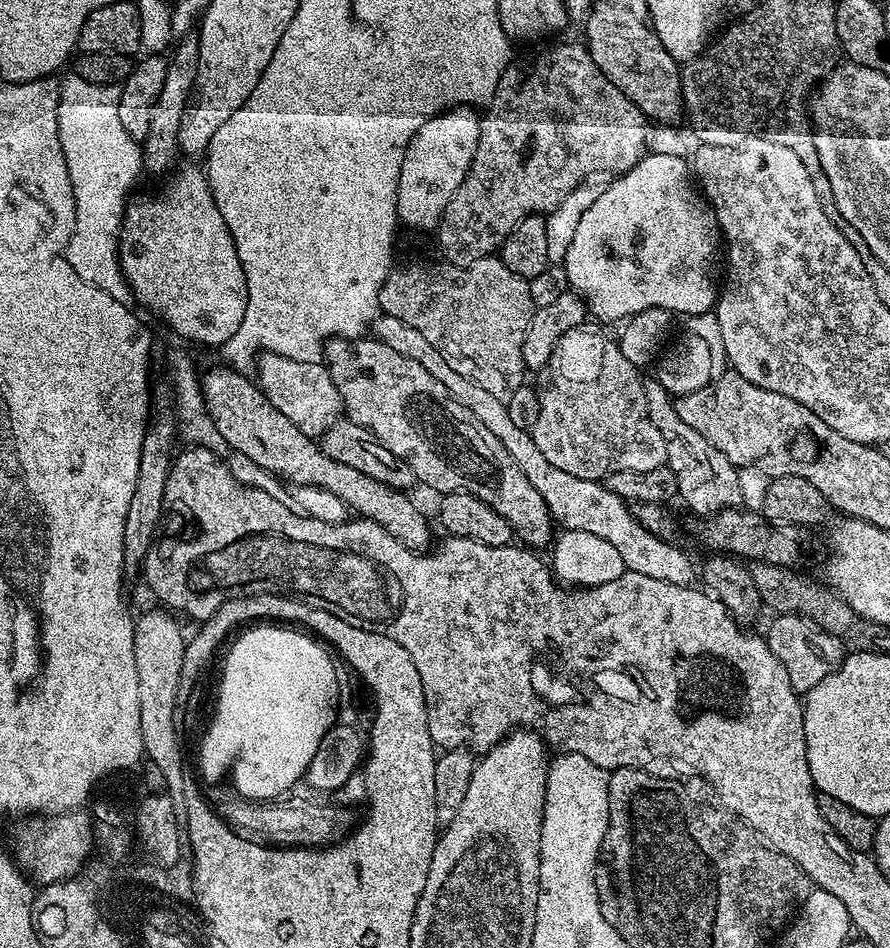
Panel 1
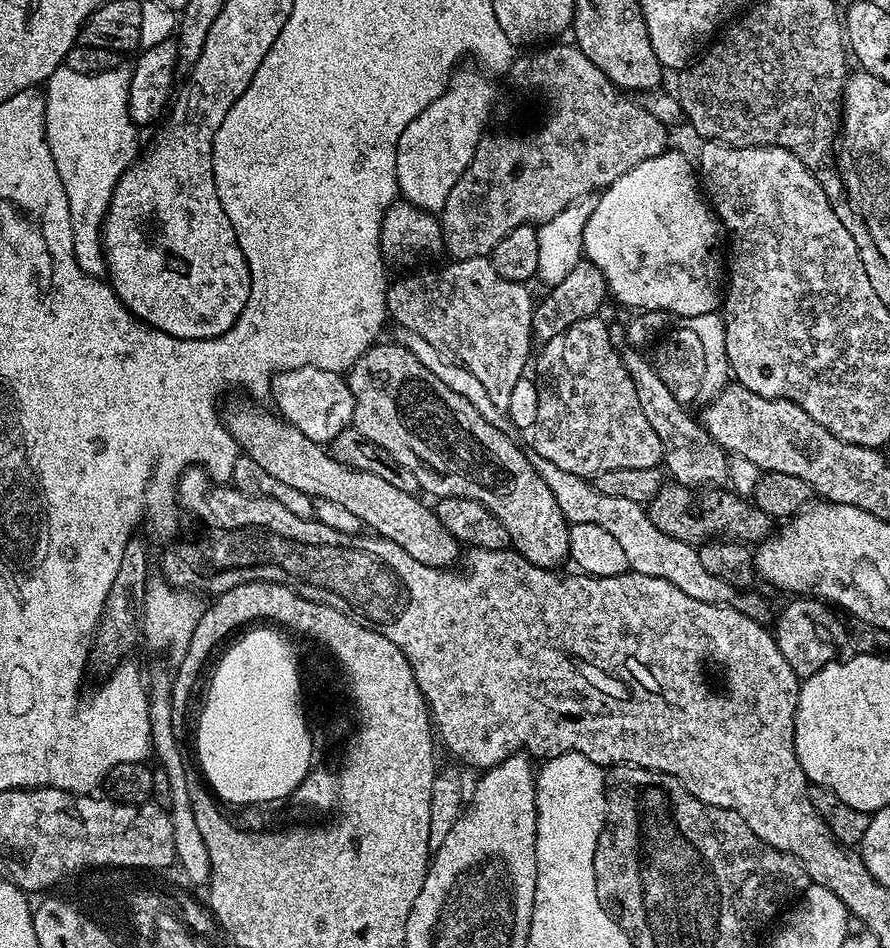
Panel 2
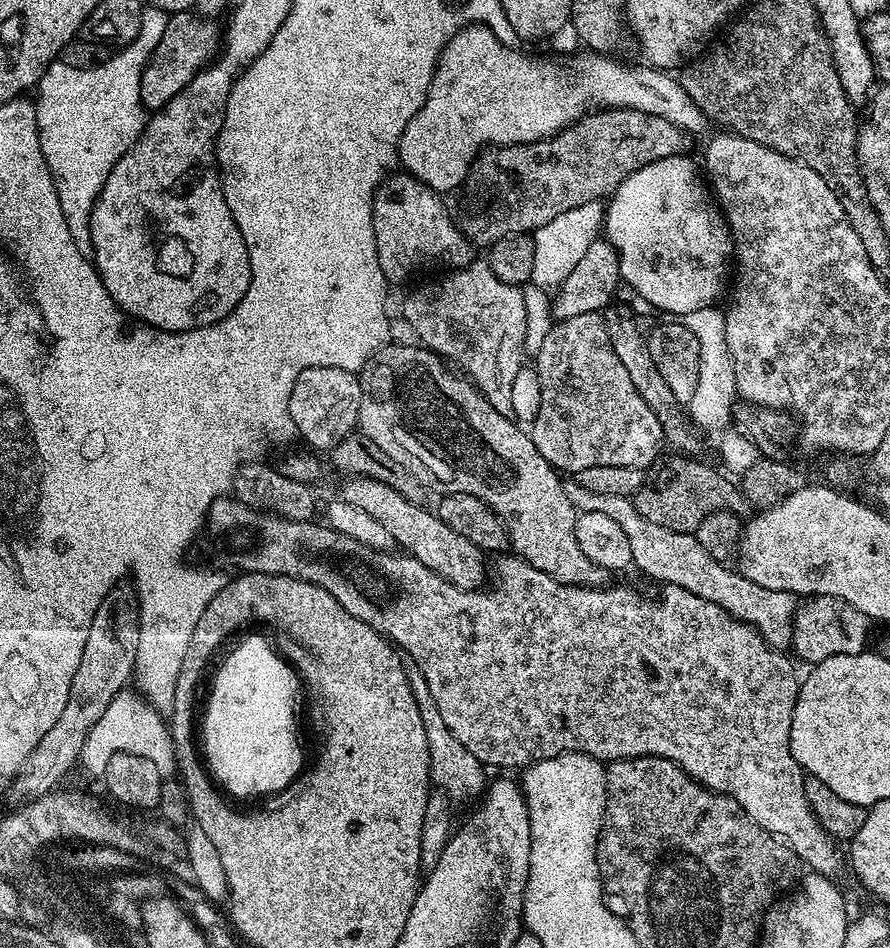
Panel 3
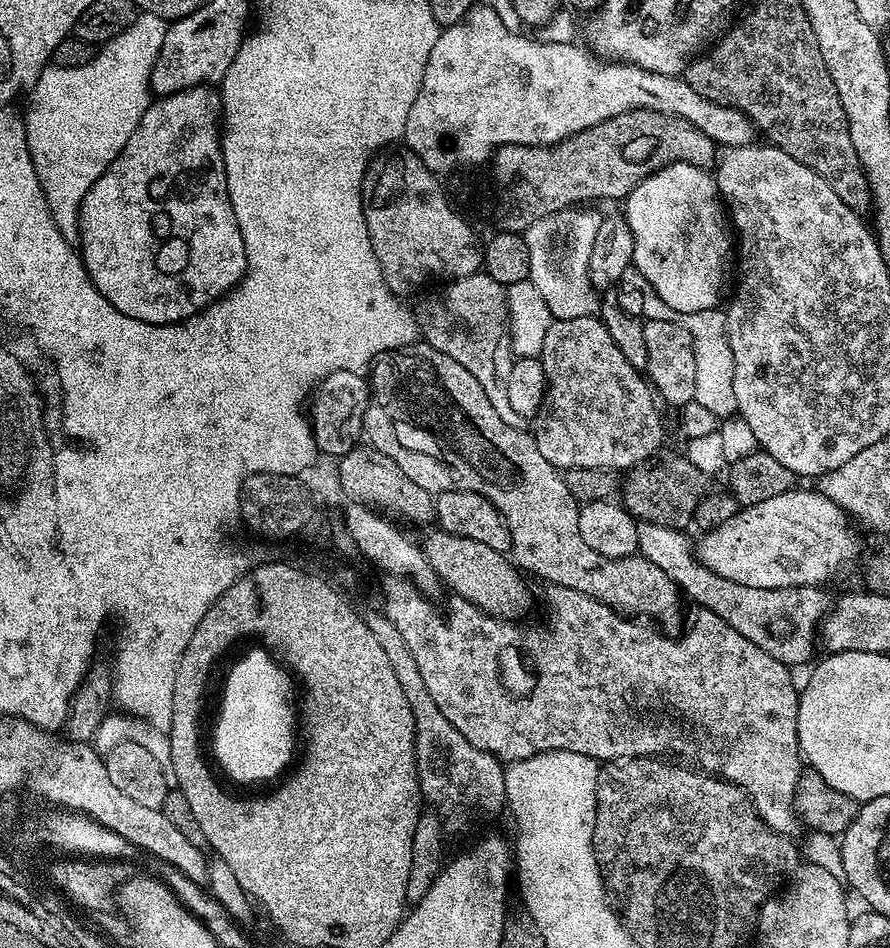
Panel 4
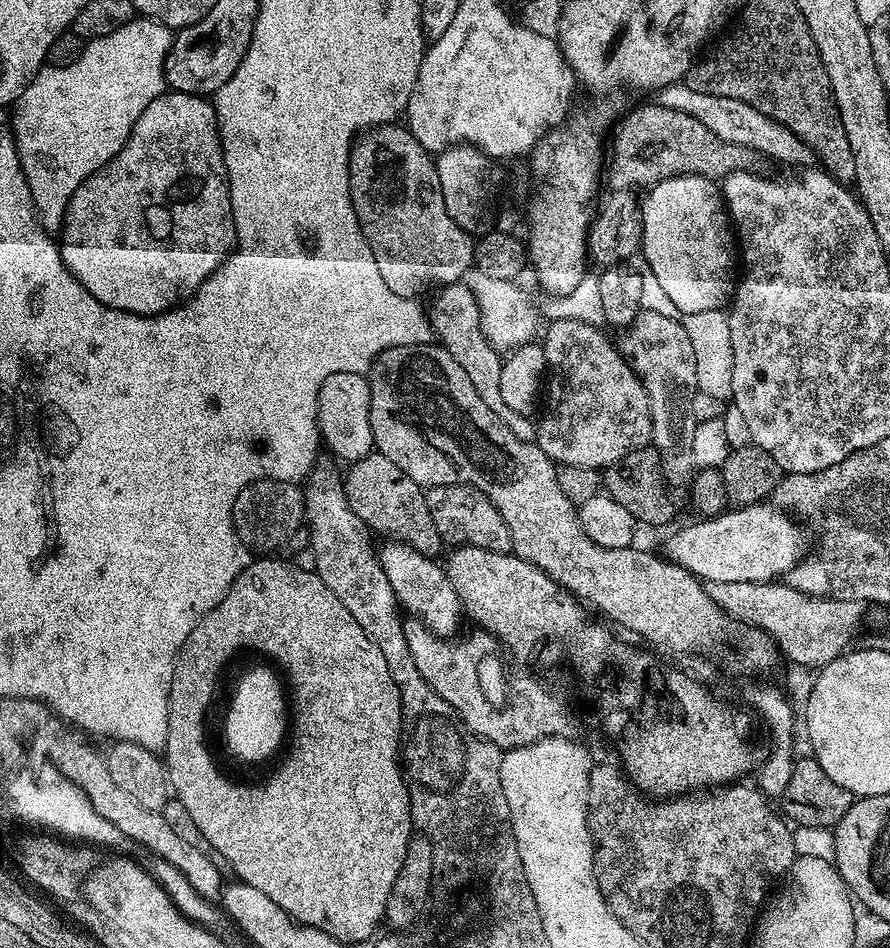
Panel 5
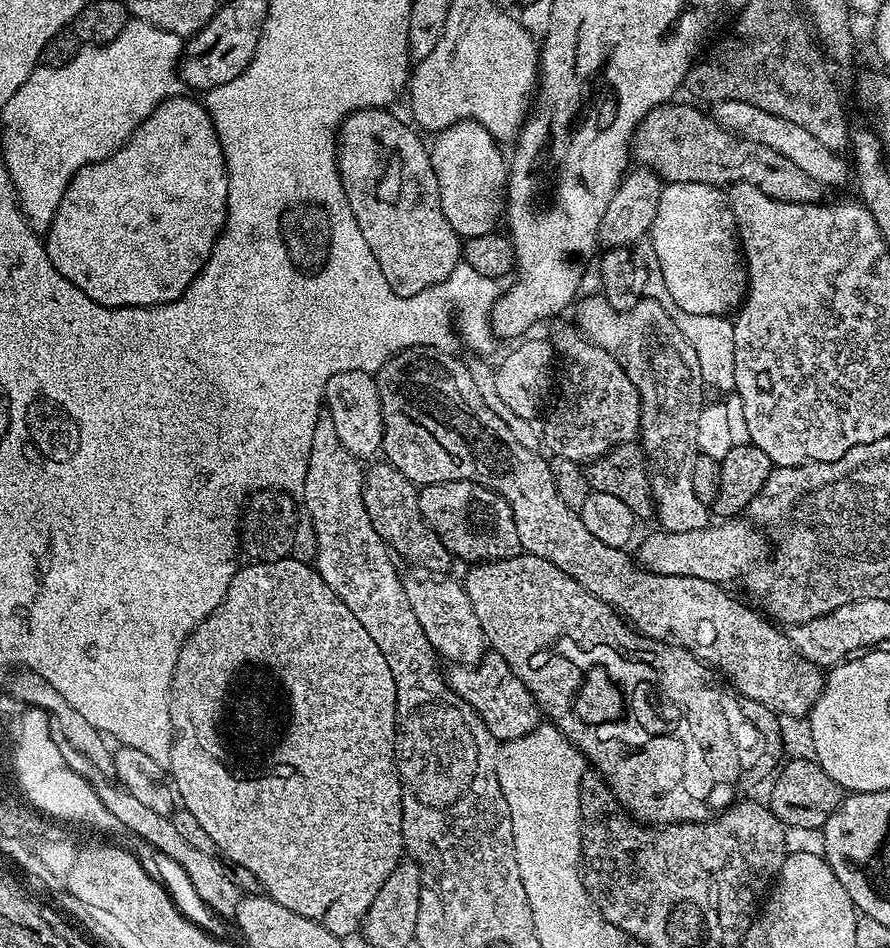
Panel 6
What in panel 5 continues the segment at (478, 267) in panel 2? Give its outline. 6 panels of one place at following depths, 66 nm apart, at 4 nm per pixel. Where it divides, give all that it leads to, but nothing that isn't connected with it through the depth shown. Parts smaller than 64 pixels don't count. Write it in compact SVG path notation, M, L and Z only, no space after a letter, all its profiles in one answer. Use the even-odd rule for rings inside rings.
M464 282L448 284L441 287L432 297L431 306L427 309L428 320L432 326L433 337L438 341L441 348L444 348L470 374L470 382L474 382L474 390L482 394L482 402L502 418L514 434L523 440L535 441L536 424L529 417L518 414L515 410L510 410L506 406L505 399L502 398L501 377L504 360L501 353L496 352L494 346L486 338L480 325L480 308L475 300L474 294ZM437 295L437 296L436 296ZM436 296L436 297L434 297Z

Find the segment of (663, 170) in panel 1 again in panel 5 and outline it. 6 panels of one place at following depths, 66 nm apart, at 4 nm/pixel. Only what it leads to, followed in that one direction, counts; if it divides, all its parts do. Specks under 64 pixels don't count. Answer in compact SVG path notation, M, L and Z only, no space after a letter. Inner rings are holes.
M671 176L651 185L646 195L648 197L640 200L644 227L642 253L667 297L686 314L723 309L731 301L738 283L738 244L728 210L724 207L721 185L704 176Z

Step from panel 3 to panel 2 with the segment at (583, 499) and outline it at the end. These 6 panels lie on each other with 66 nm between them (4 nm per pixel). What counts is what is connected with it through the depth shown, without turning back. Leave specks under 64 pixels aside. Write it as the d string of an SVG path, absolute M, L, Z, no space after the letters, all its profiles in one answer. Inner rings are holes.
M536 456L534 463L542 482L546 482L546 486L550 486L550 491L558 501L558 508L562 510L569 525L593 524L602 526L602 530L609 531L621 544L622 551L626 553L626 562L631 571L638 574L650 574L650 578L662 578L666 582L678 586L678 590L682 590L682 594L690 594L690 598L698 598L698 602L726 604L730 608L737 608L739 612L750 618L761 622L767 621L768 604L756 593L756 590L737 590L730 582L710 574L710 570L706 570L706 566L702 566L700 553L693 545L682 542L678 538L670 538L670 534L662 534L662 530L658 530L658 526L654 526L654 522L650 522L645 505L630 502L627 498L614 498L611 494L602 494L597 490L595 483L589 482L578 474L570 474L570 470L558 470L558 466L554 466L554 462L546 462L546 458L541 456Z

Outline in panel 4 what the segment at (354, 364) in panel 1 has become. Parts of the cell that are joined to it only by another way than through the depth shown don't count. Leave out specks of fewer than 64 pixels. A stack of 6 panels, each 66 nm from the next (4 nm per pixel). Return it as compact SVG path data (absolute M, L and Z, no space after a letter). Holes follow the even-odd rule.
M415 342L392 348L376 357L370 365L371 372L368 405L364 415L367 443L386 454L386 458L394 458L398 467L413 482L418 482L422 490L433 494L466 490L485 496L502 514L510 530L510 556L521 573L533 572L540 582L578 590L578 594L586 594L625 617L643 618L655 622L664 630L681 627L682 593L676 583L645 556L637 554L626 558L606 558L586 546L578 530L580 505L574 494L566 490L561 469L546 462L531 431L506 426L506 422L498 418L498 410L490 406L486 390L478 386L478 378L474 378L474 374L470 374L462 362L454 362L454 358L442 354L442 350L434 350L434 346Z

